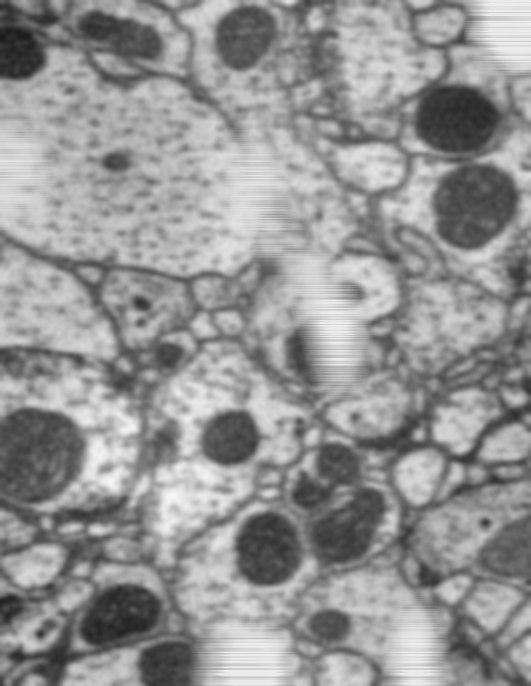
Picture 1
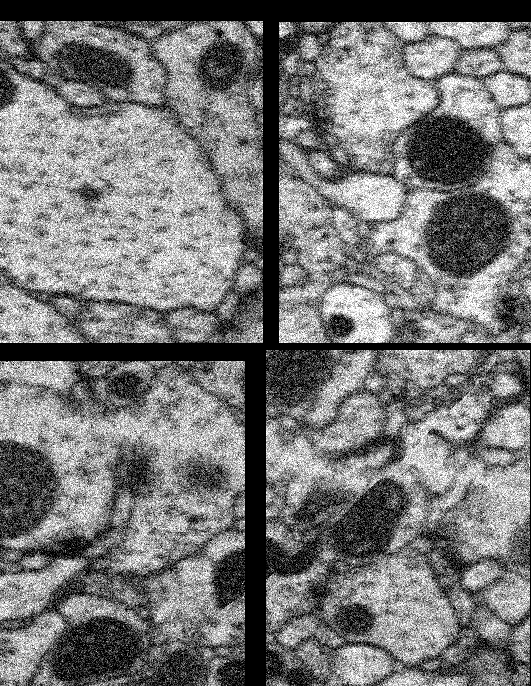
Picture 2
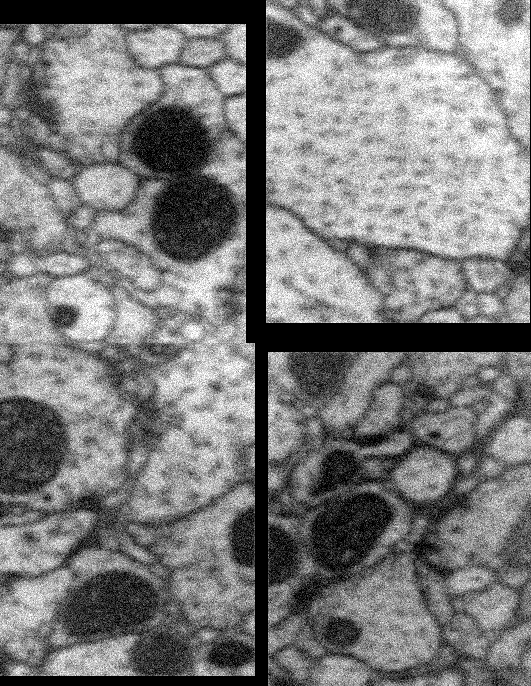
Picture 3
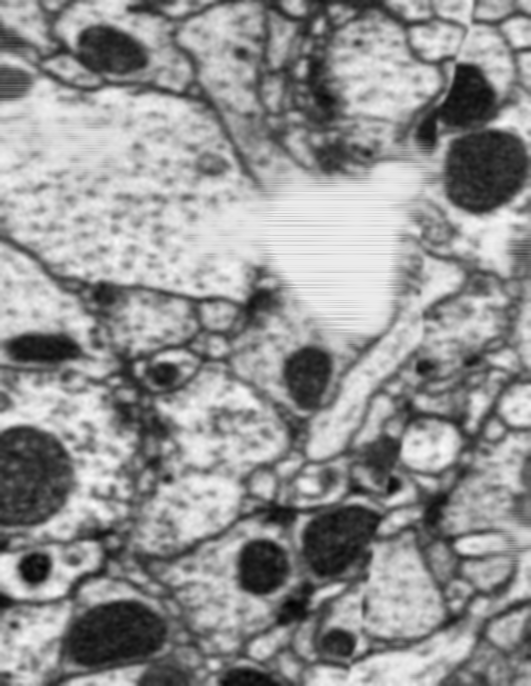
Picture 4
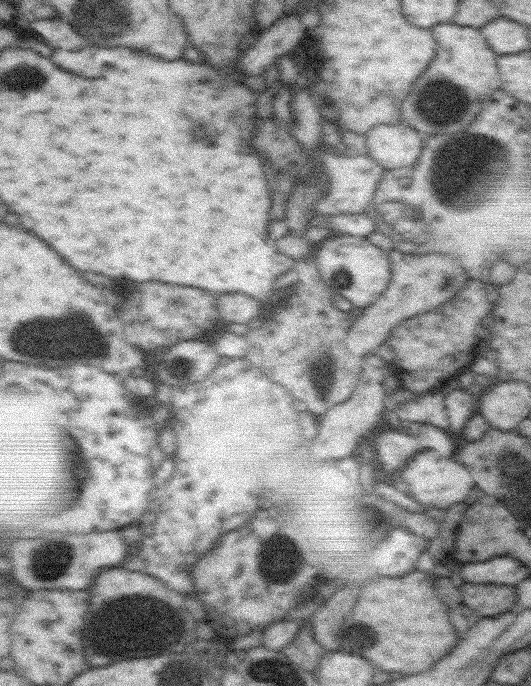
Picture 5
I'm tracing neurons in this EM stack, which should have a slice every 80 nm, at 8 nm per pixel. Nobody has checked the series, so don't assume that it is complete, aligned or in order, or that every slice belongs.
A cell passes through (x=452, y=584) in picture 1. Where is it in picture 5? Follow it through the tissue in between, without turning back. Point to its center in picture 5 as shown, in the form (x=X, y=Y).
(x=499, y=571)

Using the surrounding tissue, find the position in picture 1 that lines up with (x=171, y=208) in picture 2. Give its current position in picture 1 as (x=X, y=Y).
(x=196, y=176)

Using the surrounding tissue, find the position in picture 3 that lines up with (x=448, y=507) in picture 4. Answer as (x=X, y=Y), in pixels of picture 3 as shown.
(x=445, y=536)

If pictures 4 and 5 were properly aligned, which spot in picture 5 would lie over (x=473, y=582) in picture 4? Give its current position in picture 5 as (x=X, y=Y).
(x=481, y=615)

